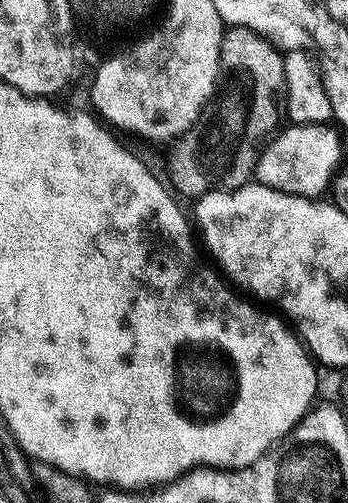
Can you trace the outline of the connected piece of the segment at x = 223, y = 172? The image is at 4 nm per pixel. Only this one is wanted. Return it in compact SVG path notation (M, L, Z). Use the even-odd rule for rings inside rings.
M229 26L222 37L218 67L228 78L228 91L221 93L216 115L197 119L200 131L192 143L176 139L171 144L173 167L167 182L177 196L185 195L189 201L211 191L233 191L249 182L258 157L281 126L280 115L282 119L285 114L284 55L266 35Z

